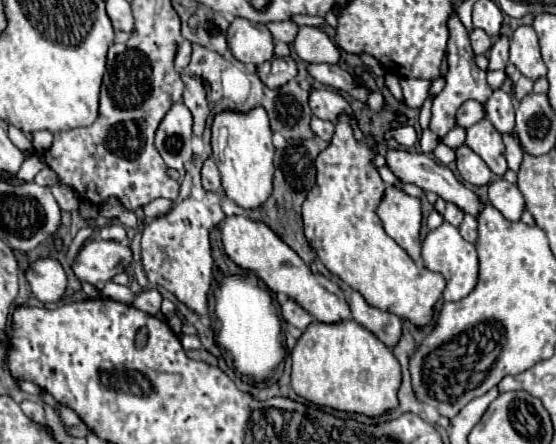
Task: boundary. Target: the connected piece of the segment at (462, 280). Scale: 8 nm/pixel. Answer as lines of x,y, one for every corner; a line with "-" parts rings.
447,221
425,237
425,241
423,241
423,263
425,263
427,269
441,273
447,279
447,287
445,287
445,293
443,293
445,301
459,301
459,299
467,297
477,285
479,263
477,263
475,245
467,243
461,237
459,229
453,227
451,223
447,223

